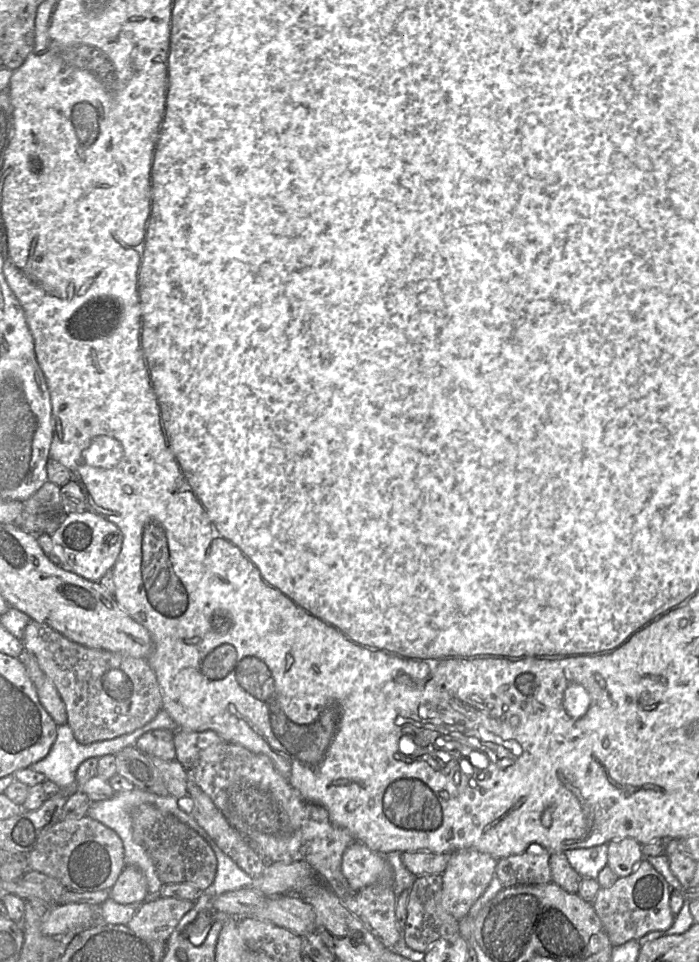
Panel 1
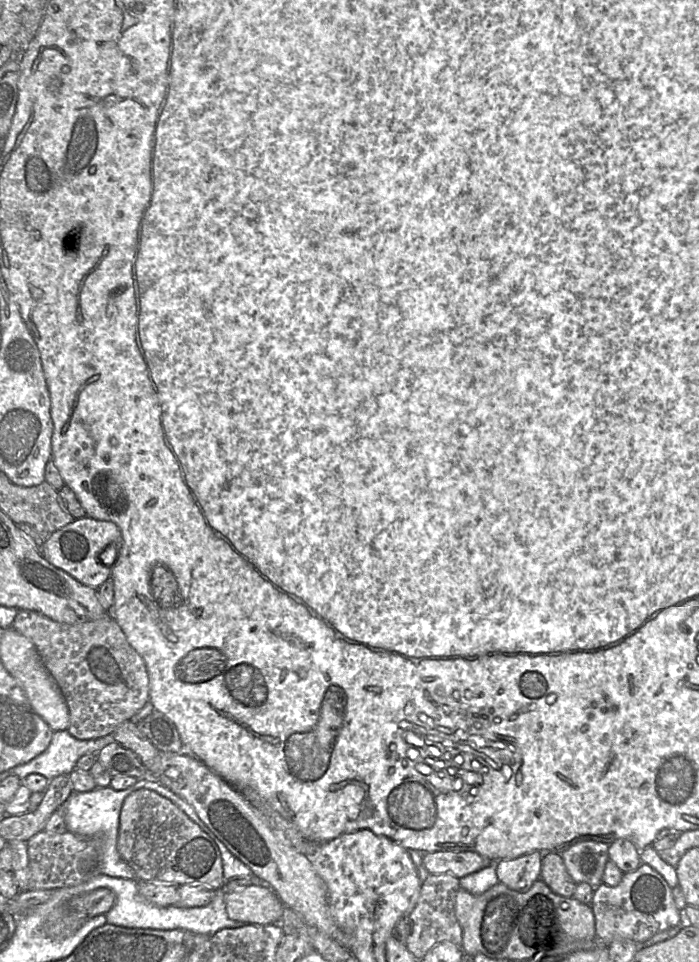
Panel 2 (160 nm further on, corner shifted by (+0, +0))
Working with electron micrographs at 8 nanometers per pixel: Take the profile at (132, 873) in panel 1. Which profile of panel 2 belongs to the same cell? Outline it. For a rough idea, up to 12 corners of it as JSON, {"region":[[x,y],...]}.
{"region":[[108,888],[74,896],[46,916],[52,940],[73,935],[106,914],[115,900]]}

